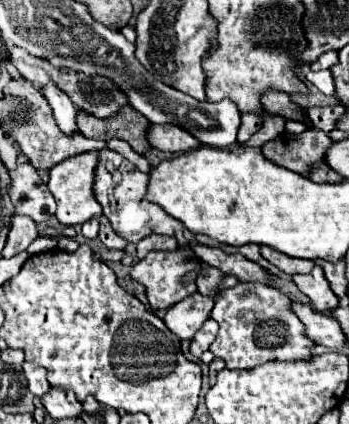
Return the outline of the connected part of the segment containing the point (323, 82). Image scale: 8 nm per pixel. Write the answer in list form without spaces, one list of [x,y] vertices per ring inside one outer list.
[[[303,68],[303,74],[305,74],[305,80],[311,82],[313,86],[317,86],[323,94],[327,94],[327,96],[333,94],[333,78],[331,78],[329,70],[313,72],[313,70],[309,70],[309,68]]]

